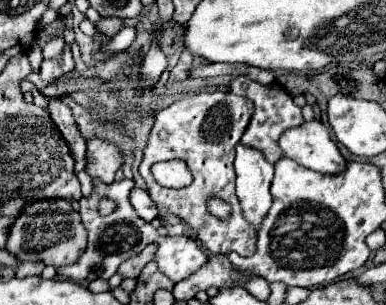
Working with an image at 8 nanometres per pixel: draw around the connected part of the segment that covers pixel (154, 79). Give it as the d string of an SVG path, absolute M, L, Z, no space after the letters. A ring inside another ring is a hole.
M156 37L150 43L150 51L146 53L142 67L140 67L140 75L146 81L146 87L156 87L162 71L168 67L168 59L164 53L160 53L160 43L156 41Z

